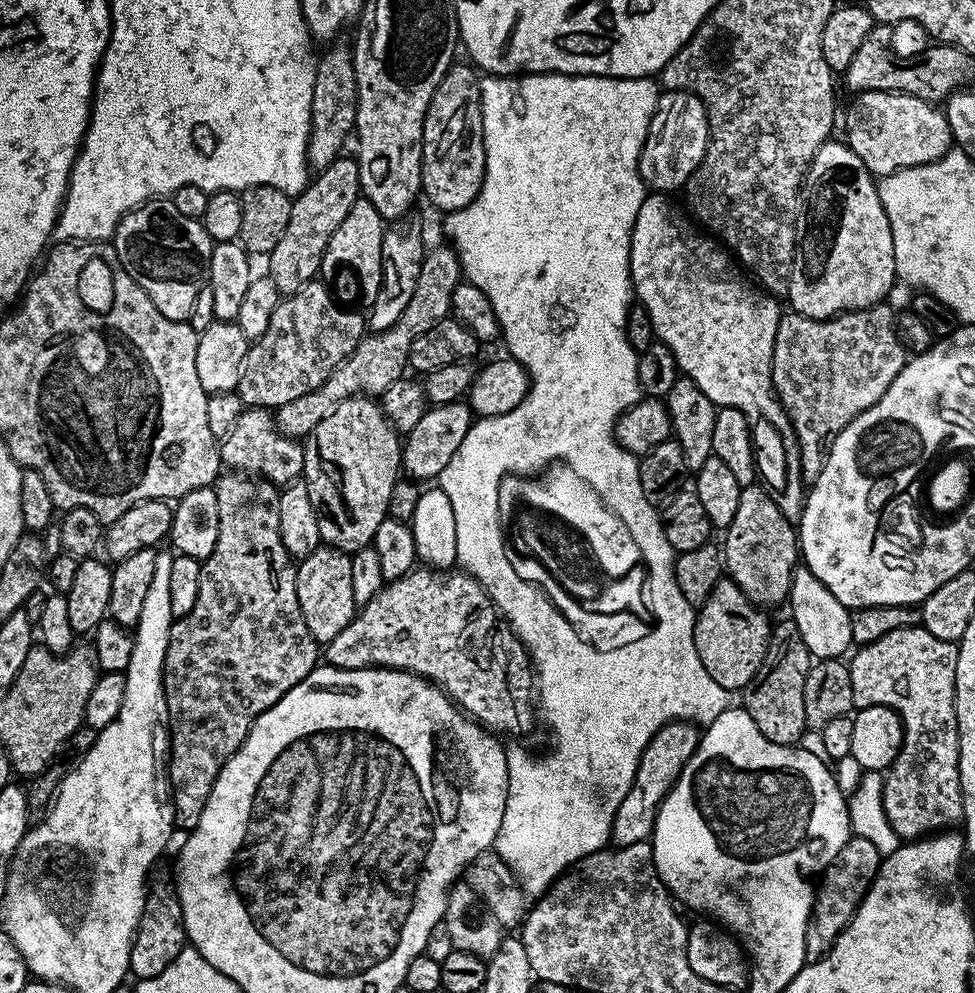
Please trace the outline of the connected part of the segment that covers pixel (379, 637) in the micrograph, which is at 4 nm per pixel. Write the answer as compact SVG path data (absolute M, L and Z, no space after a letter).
M417 566L402 578L390 580L353 616L351 622L330 643L323 645L322 656L333 668L401 668L413 672L416 668L432 668L440 660L440 652L456 648L456 636L468 624L488 624L488 607L492 600L472 576L460 570L433 570Z

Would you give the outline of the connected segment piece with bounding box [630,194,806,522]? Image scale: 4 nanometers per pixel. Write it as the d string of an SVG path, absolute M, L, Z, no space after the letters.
M664 194L645 195L632 227L630 274L635 299L644 303L644 312L656 331L655 339L666 345L670 354L674 354L677 369L689 376L694 386L698 386L712 404L737 408L746 414L752 427L752 446L756 449L759 479L766 485L770 498L774 498L774 506L782 510L784 517L793 522L799 521L806 499L806 485L800 476L800 446L796 442L792 423L788 421L788 415L776 399L772 387L772 355L782 315L781 301L769 296L751 279L743 280L732 269L733 257L711 235L700 236L701 229L668 200L671 199Z

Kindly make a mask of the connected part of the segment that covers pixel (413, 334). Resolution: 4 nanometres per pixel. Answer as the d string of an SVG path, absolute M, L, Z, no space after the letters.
M447 243L444 244L438 245L437 248L429 247L425 251L424 261L418 270L418 283L414 285L414 294L410 303L406 305L406 310L402 310L398 322L381 332L369 331L363 335L357 348L320 388L275 409L277 430L293 438L307 437L308 433L314 430L314 426L318 426L318 422L322 422L322 418L326 418L326 414L332 412L338 402L361 394L379 397L380 393L386 390L386 386L405 375L410 346L414 346L414 341L421 334L426 334L426 330L438 326L438 322L449 319L452 295L462 283L456 249Z

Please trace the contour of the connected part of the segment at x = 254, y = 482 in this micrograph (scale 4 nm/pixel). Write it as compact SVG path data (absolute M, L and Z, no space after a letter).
M248 474L228 475L232 476L221 475L214 485L218 500L218 538L213 553L200 565L198 602L194 602L190 614L173 619L170 646L166 646L164 697L170 737L166 780L170 788L172 784L170 812L175 827L177 824L185 830L198 826L222 766L240 749L252 723L318 667L318 645L310 630L306 630L298 606L297 565L286 546L282 546L282 534L278 534L280 492L277 485Z

